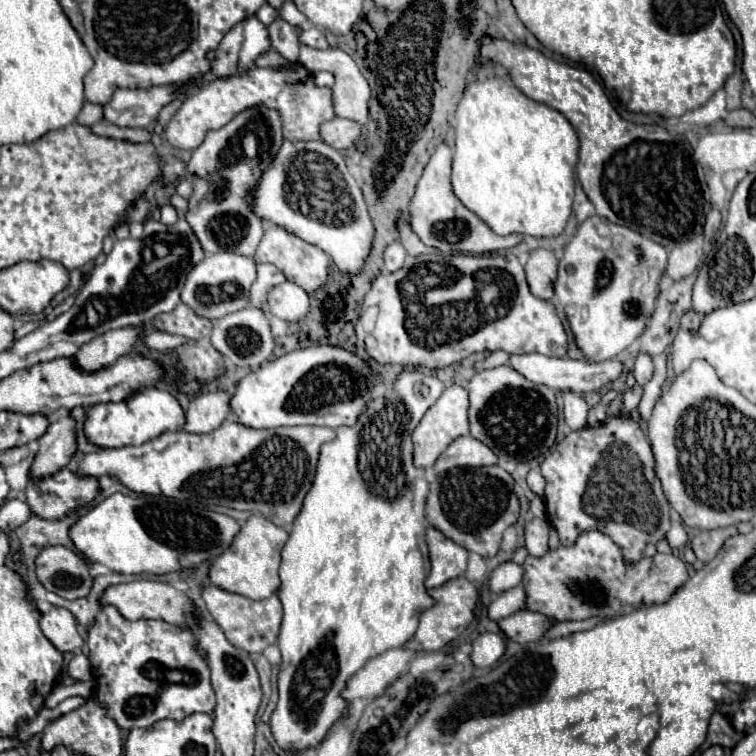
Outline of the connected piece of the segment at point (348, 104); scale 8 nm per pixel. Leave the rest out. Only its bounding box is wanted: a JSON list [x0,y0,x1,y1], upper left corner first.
[299,45,371,123]

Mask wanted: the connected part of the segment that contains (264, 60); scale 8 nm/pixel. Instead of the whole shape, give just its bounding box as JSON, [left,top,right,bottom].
[255,49,285,67]

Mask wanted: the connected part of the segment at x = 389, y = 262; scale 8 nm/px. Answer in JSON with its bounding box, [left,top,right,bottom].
[385,243,405,271]

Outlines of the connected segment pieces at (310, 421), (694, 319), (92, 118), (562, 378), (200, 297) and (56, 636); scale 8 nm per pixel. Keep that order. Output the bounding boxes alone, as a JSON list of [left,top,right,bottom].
[[231,345,381,429],[681,311,701,331],[77,101,103,125],[509,353,623,395],[181,251,255,321],[41,607,83,653]]

